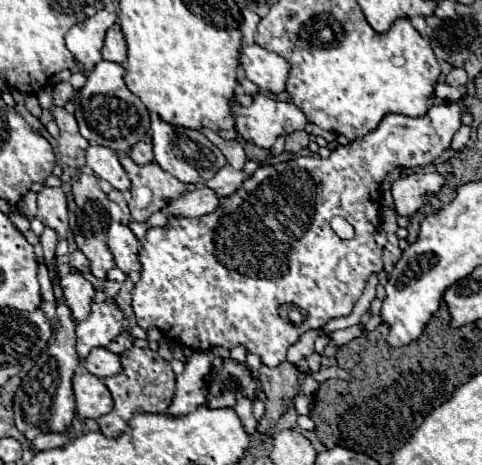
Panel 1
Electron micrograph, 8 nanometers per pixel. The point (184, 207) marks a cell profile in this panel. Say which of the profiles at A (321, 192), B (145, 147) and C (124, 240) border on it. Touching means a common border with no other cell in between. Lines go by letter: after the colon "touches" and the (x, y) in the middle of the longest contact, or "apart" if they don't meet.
A: touches (197, 216)
B: apart
C: apart

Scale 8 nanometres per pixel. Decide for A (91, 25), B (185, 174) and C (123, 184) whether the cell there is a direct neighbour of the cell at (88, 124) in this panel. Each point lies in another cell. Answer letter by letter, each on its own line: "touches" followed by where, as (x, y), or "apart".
A: touches (93, 66)
B: touches (150, 121)
C: touches (105, 146)

